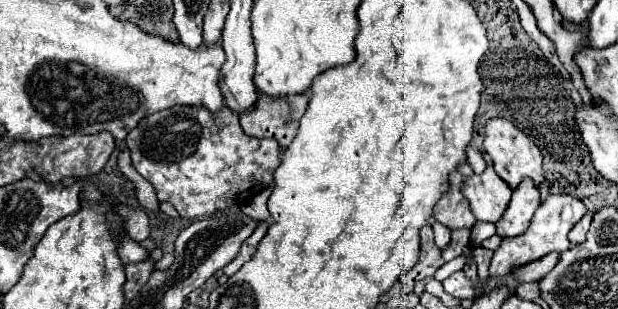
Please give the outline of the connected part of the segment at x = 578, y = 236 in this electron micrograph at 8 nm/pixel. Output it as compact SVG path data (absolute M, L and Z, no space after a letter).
M586 212L584 214L584 218L570 230L570 234L568 234L568 240L572 242L572 244L580 244L580 242L584 242L584 238L586 238L586 232L588 232L588 228L590 228L590 222L592 222L592 216L594 216L594 212Z

